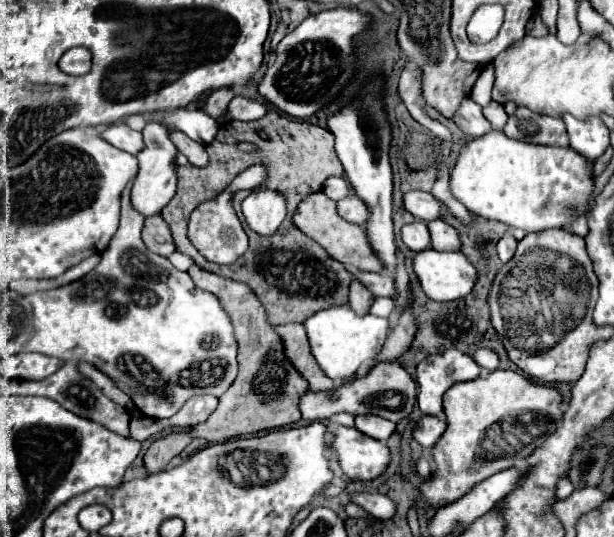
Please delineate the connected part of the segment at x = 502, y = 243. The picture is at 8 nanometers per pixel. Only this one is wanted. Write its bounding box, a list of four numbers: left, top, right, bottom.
[497,232,517,262]

